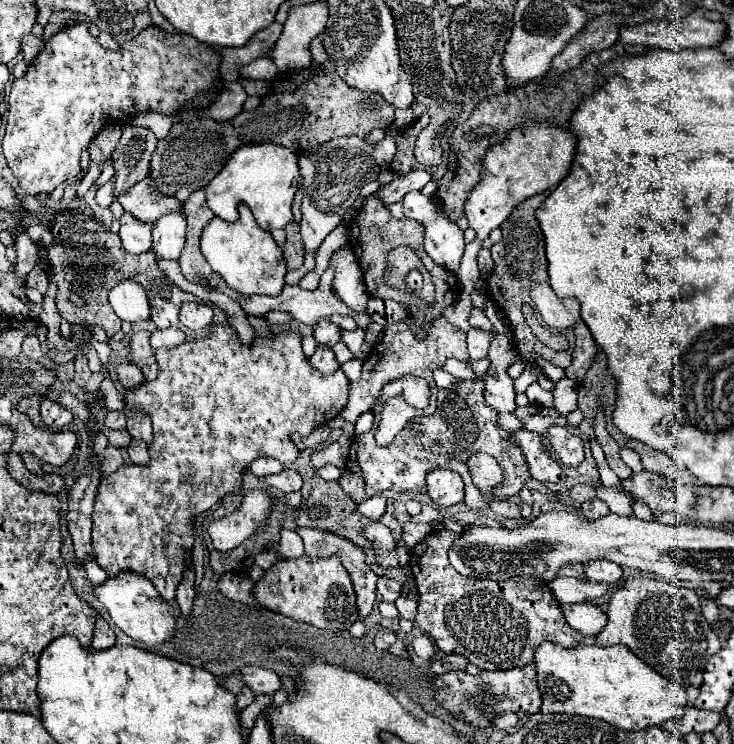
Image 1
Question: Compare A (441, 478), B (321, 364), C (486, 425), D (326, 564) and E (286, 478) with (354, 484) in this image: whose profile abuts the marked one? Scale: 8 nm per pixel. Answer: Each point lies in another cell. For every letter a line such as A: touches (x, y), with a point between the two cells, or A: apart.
A: apart
B: apart
C: touches (357, 473)
D: apart
E: apart

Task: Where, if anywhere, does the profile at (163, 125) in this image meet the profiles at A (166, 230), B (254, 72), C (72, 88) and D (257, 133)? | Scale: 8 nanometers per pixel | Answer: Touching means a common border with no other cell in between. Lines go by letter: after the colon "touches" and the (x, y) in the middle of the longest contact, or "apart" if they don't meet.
A: apart
B: apart
C: touches (146, 111)
D: touches (167, 132)

